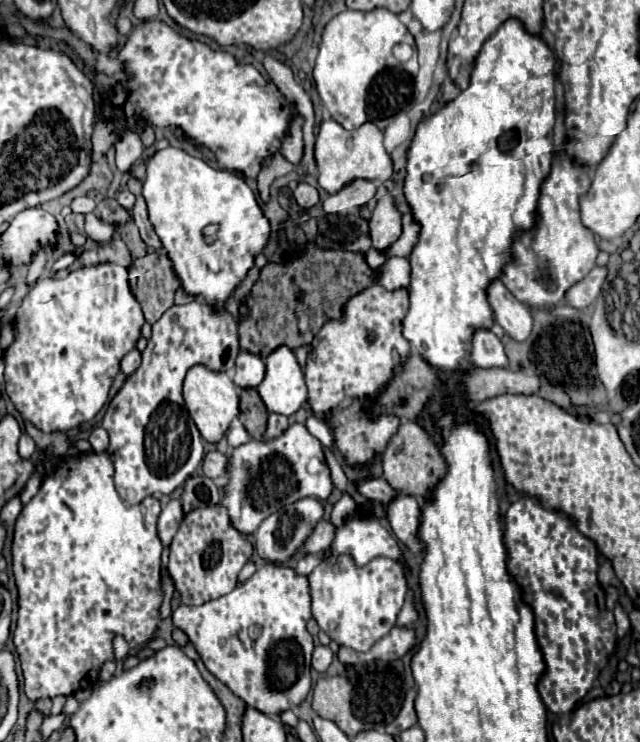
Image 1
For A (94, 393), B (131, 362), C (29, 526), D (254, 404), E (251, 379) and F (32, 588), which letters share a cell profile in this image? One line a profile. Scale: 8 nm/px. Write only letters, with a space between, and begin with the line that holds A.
A
B
C F
D
E

